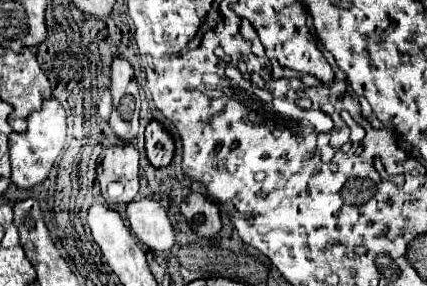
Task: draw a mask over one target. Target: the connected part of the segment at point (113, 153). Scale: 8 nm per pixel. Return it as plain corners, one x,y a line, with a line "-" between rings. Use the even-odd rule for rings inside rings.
113,145
103,149
97,181
105,199
109,197
109,183
121,183
123,193
113,197
111,203
131,203
139,191
139,151
133,145

